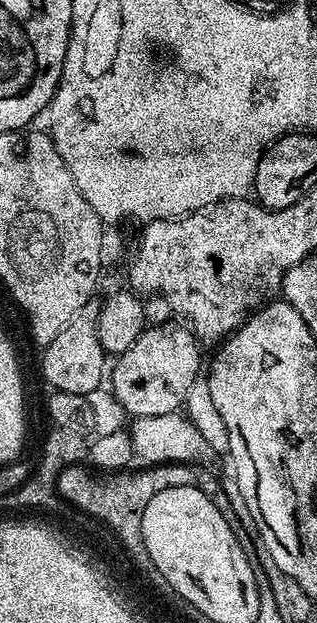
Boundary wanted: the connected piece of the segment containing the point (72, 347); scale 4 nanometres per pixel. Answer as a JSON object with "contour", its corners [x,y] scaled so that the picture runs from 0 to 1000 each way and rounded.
{"contour":[[[309,482],[271,483],[256,493],[256,499],[243,499],[243,506],[230,506],[230,512],[218,512],[218,518],[205,518],[205,525],[192,525],[180,544],[167,544],[167,551],[155,551],[132,562],[136,605],[161,616],[164,626],[189,624],[287,634],[322,612],[328,616],[331,586],[325,592],[325,578],[331,578],[331,568],[319,547],[306,544],[312,491]]]}

